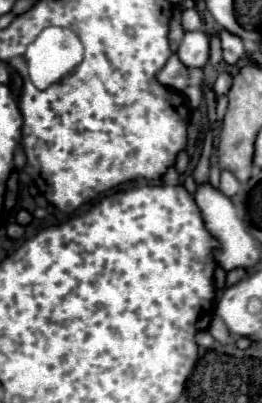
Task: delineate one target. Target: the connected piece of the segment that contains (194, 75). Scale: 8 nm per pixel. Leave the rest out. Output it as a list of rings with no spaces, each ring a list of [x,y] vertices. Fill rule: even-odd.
[[[172,54],[166,66],[158,72],[158,82],[176,90],[184,90],[186,86],[200,86],[204,78],[202,70],[186,70],[182,62],[178,62],[178,54]]]

